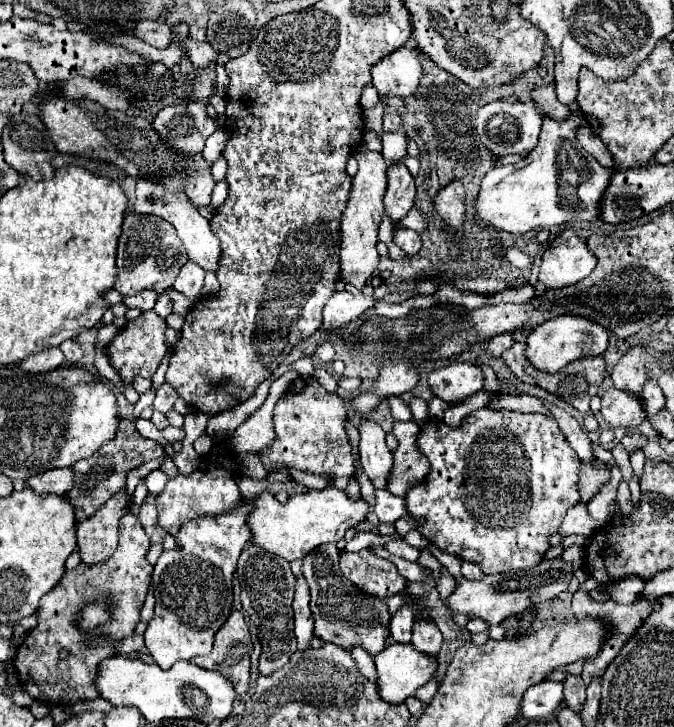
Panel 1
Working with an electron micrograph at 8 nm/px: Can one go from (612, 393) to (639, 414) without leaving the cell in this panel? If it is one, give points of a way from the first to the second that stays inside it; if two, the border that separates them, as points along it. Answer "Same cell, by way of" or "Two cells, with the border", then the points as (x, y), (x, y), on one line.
Same cell, by way of (626, 402)

